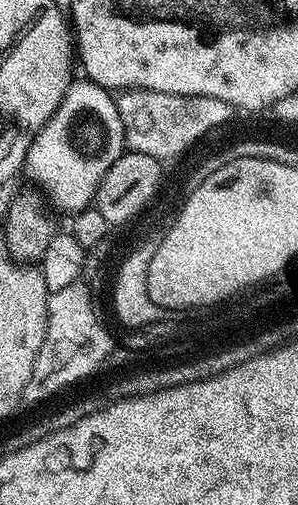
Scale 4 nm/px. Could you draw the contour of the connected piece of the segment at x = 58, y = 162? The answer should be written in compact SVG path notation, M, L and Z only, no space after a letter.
M75 79L71 83L52 118L48 118L48 122L36 134L24 165L24 176L46 197L49 207L54 210L59 208L62 212L70 212L69 214L80 213L94 204L94 195L98 192L104 174L108 174L110 167L122 157L126 148L125 127L121 124L115 97L93 80L81 79Z

